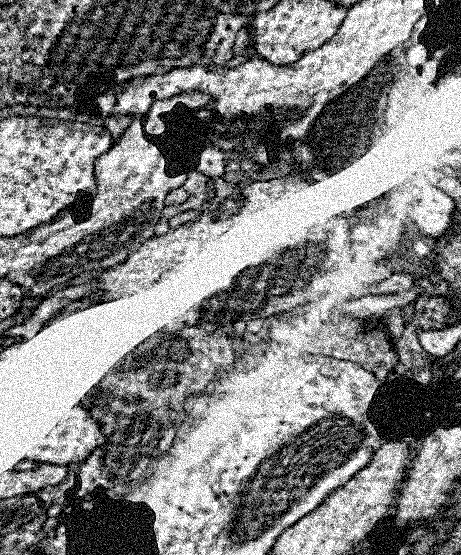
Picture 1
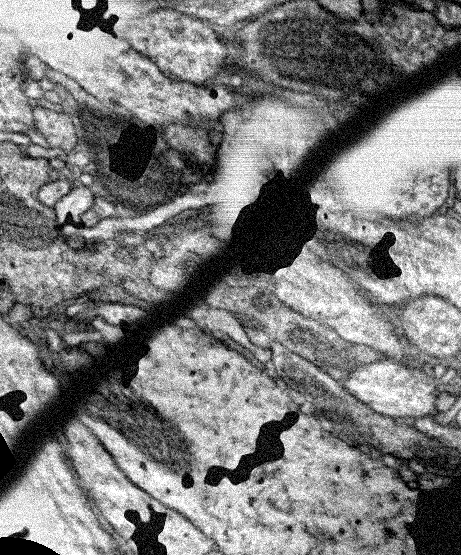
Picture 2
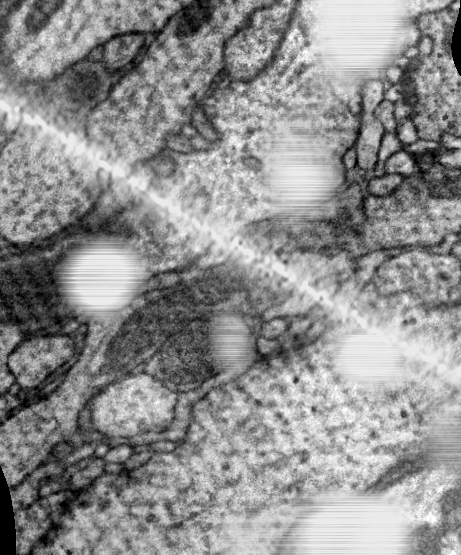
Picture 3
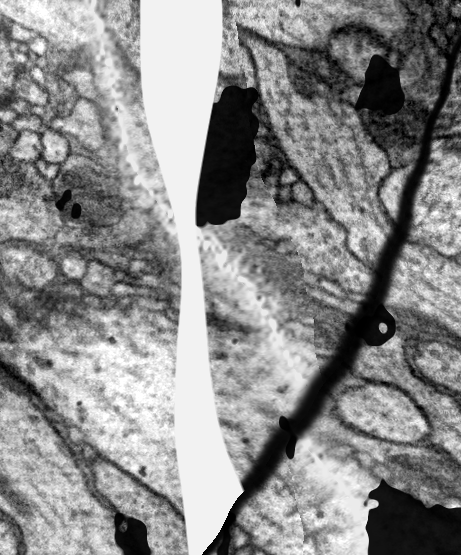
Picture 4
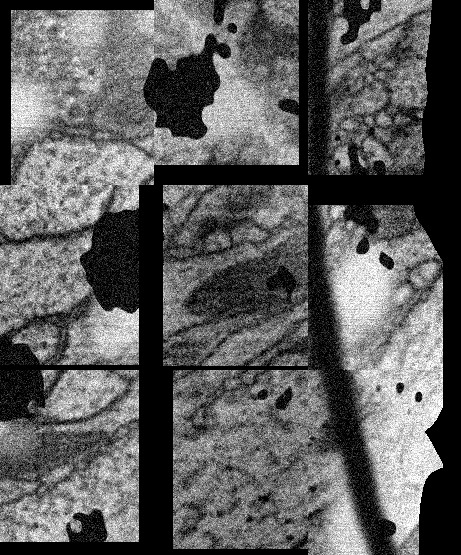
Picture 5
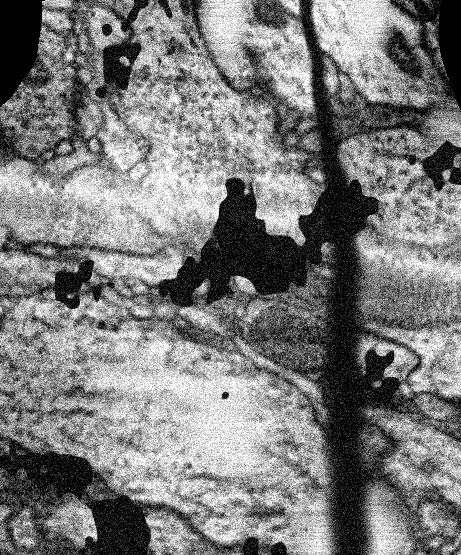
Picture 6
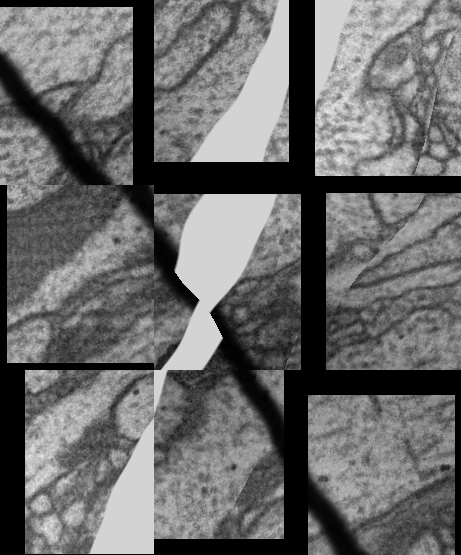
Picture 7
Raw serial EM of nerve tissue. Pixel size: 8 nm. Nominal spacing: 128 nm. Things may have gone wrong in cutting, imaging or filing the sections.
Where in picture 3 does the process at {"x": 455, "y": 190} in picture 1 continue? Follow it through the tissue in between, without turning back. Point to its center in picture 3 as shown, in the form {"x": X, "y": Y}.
{"x": 402, "y": 164}

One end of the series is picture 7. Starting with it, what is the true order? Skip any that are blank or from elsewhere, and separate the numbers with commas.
7, 6, 3, 4, 5, 2, 1

